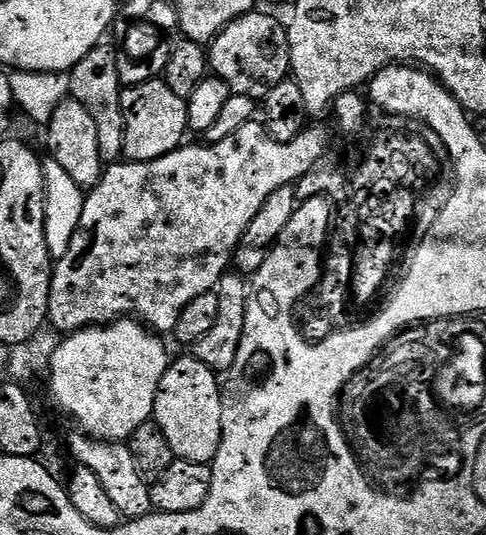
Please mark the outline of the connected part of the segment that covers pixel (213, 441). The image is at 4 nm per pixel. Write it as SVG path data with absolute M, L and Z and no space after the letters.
M188 355L176 361L174 358L161 379L153 420L165 431L165 439L169 439L169 447L173 447L178 460L210 465L221 447L223 390L221 381L215 377L216 370Z

